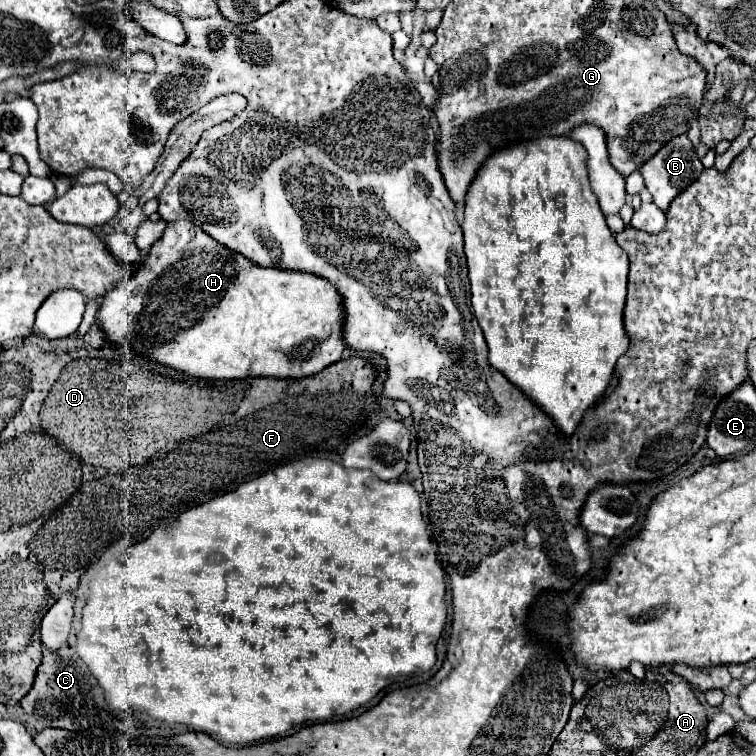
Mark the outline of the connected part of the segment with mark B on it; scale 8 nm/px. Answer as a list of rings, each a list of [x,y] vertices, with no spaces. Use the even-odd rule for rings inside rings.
[[[678,135],[676,139],[668,141],[648,163],[640,167],[640,173],[644,175],[644,181],[646,181],[646,189],[652,193],[654,203],[662,211],[666,211],[670,203],[682,193],[682,187],[690,187],[690,183],[694,183],[702,171],[704,171],[704,165],[696,157],[694,145],[686,135]]]

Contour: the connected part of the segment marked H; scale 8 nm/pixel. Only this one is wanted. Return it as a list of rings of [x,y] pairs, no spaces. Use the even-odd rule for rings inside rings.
[[[174,221],[168,223],[164,235],[150,247],[148,259],[120,285],[116,285],[112,291],[108,291],[102,297],[100,309],[98,309],[98,327],[104,333],[104,339],[124,351],[130,351],[134,355],[146,357],[156,361],[158,365],[164,365],[168,369],[174,369],[178,373],[196,377],[196,379],[206,379],[206,381],[240,381],[248,377],[272,377],[272,379],[302,379],[314,373],[320,373],[324,367],[336,363],[344,355],[344,341],[342,341],[342,321],[344,321],[344,309],[342,309],[342,297],[336,291],[334,285],[328,281],[310,275],[310,273],[300,273],[300,271],[282,271],[282,269],[268,269],[268,267],[258,267],[252,261],[244,259],[242,255],[222,247],[216,243],[212,237],[208,237],[202,229],[194,227],[190,221]]]

